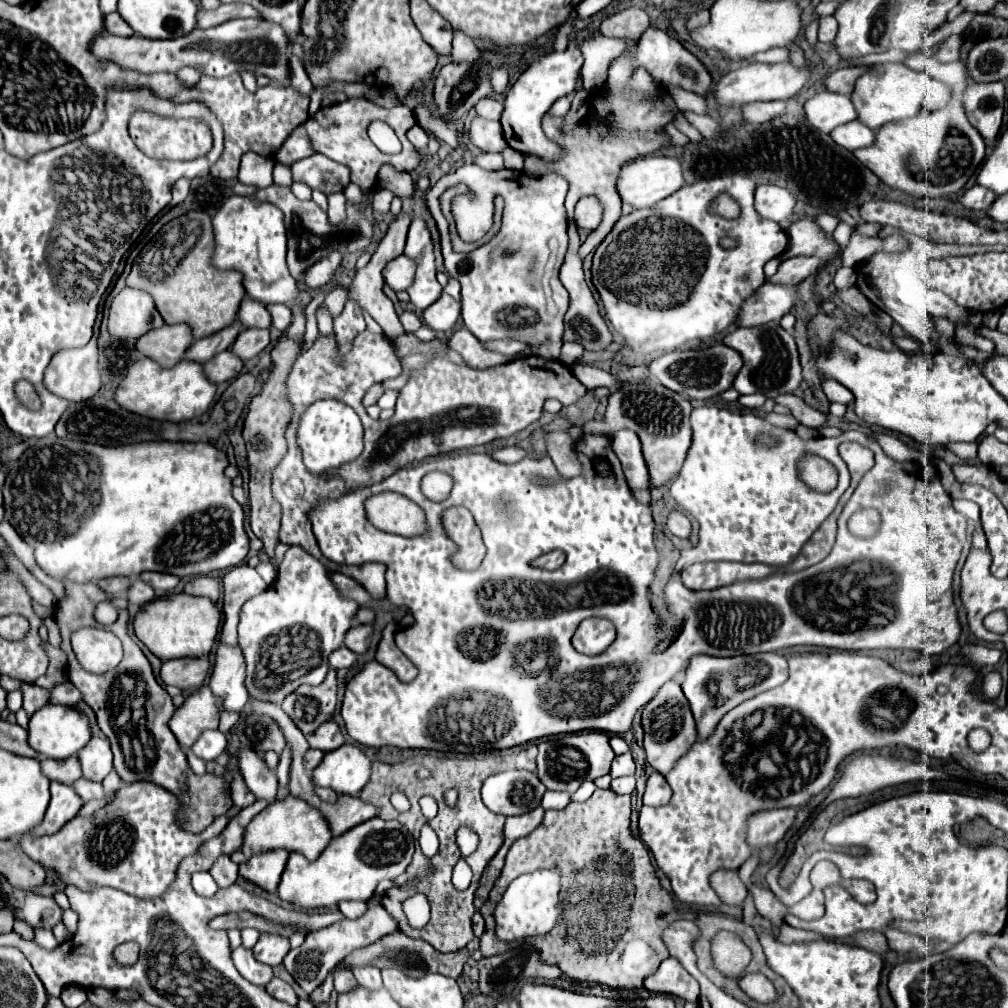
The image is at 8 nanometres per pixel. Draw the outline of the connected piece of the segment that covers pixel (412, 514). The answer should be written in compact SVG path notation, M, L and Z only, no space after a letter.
M394 492L370 496L366 500L366 512L368 520L384 532L416 536L426 530L424 512L414 502Z

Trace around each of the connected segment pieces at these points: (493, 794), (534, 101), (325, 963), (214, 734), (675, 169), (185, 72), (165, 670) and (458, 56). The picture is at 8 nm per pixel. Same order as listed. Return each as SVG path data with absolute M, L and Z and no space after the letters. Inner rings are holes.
M504 770L484 780L482 800L488 810L502 816L520 816L540 806L544 784L534 772Z
M580 30L580 32L576 32L576 38L570 40L570 44L564 52L552 52L552 54L546 54L540 60L532 62L528 66L528 70L522 72L522 76L508 90L500 121L502 128L504 128L506 142L514 150L518 150L522 154L536 154L544 160L558 160L562 157L561 148L556 144L552 144L544 136L540 122L542 122L542 116L546 114L548 106L552 106L558 98L568 96L576 90L576 82L580 78L580 70L582 70L582 64L584 64L584 58L582 58L582 52L580 52L578 44L592 38L596 32L598 30ZM510 130L512 130L512 134L510 134Z
M370 904L366 914L356 918L356 920L340 920L340 924L332 924L328 928L320 928L320 930L314 930L314 932L308 932L306 934L306 940L302 946L290 950L284 958L284 966L286 970L294 976L294 980L302 986L302 990L306 990L308 994L312 990L316 990L324 978L328 976L328 972L344 958L348 956L352 950L356 948L364 948L376 940L380 940L382 936L390 934L390 932L396 932L398 930L398 924L394 918L390 918L386 914L386 910L382 906L376 906L376 904Z
M208 730L196 740L192 750L204 762L216 760L226 750L226 736L220 730Z
M642 156L620 168L620 176L616 180L616 192L620 192L622 202L632 204L632 208L650 208L662 198L674 194L684 186L682 168L676 158L668 156Z
M186 66L186 68L182 68L176 76L178 76L178 80L180 80L182 88L192 88L192 86L196 86L196 82L200 80L200 76L202 76L202 74L200 74L196 68Z
M208 658L166 660L162 664L160 678L162 678L164 684L192 692L192 690L198 690L204 684L204 678L208 676L208 668L210 668Z
M456 32L454 34L454 42L452 42L452 52L450 58L454 64L462 64L462 62L476 62L480 58L480 50L476 48L476 44L466 36Z

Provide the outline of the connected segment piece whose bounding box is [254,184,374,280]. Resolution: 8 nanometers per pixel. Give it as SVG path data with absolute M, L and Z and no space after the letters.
M272 184L272 186L264 188L264 190L258 190L254 194L254 198L270 202L270 204L276 204L276 208L282 210L286 232L288 232L288 270L298 280L302 280L302 274L304 274L304 270L310 264L314 264L316 260L320 260L322 256L326 256L330 250L340 250L342 254L344 252L362 252L362 250L366 250L374 242L372 240L374 226L366 220L364 212L358 210L358 208L354 208L352 204L346 204L348 218L342 224L338 224L338 226L330 226L326 212L322 212L316 206L314 200L308 200L308 202L298 200L290 192L290 188Z

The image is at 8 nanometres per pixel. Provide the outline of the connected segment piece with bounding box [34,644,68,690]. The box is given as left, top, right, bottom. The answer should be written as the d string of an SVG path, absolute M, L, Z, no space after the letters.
M46 644L46 652L50 656L48 672L44 674L44 680L36 680L34 684L40 686L40 688L46 688L46 690L52 690L56 684L68 680L68 666L66 666L66 656L60 648Z

